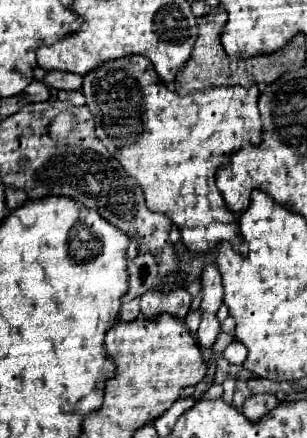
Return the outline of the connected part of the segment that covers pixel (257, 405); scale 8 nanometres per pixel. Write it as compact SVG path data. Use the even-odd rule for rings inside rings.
M260 393L260 395L250 395L244 405L242 405L242 413L250 419L250 421L258 421L262 419L268 411L272 411L278 405L278 399L274 395L268 393Z

